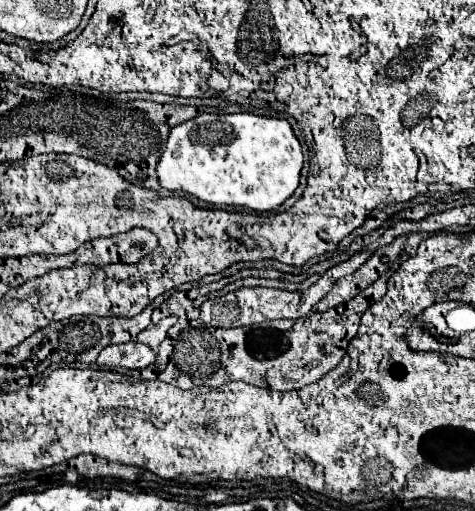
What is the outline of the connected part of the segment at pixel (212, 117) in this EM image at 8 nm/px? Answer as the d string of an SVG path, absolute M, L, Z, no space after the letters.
M200 114L170 130L156 174L162 188L184 192L210 206L276 210L298 186L304 158L286 120L244 114Z

